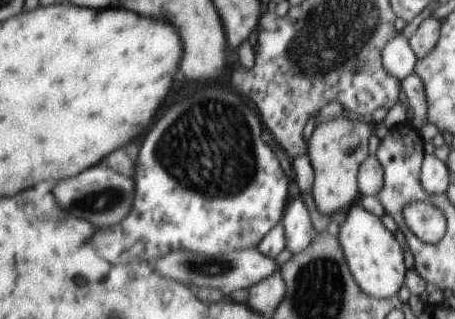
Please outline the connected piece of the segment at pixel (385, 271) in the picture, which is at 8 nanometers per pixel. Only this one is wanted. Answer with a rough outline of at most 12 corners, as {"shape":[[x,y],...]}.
{"shape":[[357,204],[338,241],[363,293],[398,296],[405,257],[379,217]]}

